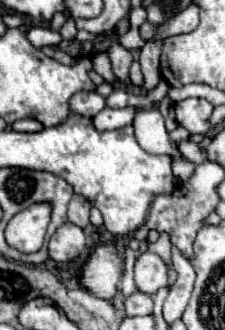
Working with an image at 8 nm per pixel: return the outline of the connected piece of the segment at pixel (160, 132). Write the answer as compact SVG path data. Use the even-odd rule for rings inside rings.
M157 108L141 110L135 114L135 138L143 150L149 154L169 154L173 150L173 144L169 140L169 134L163 124L163 116Z

